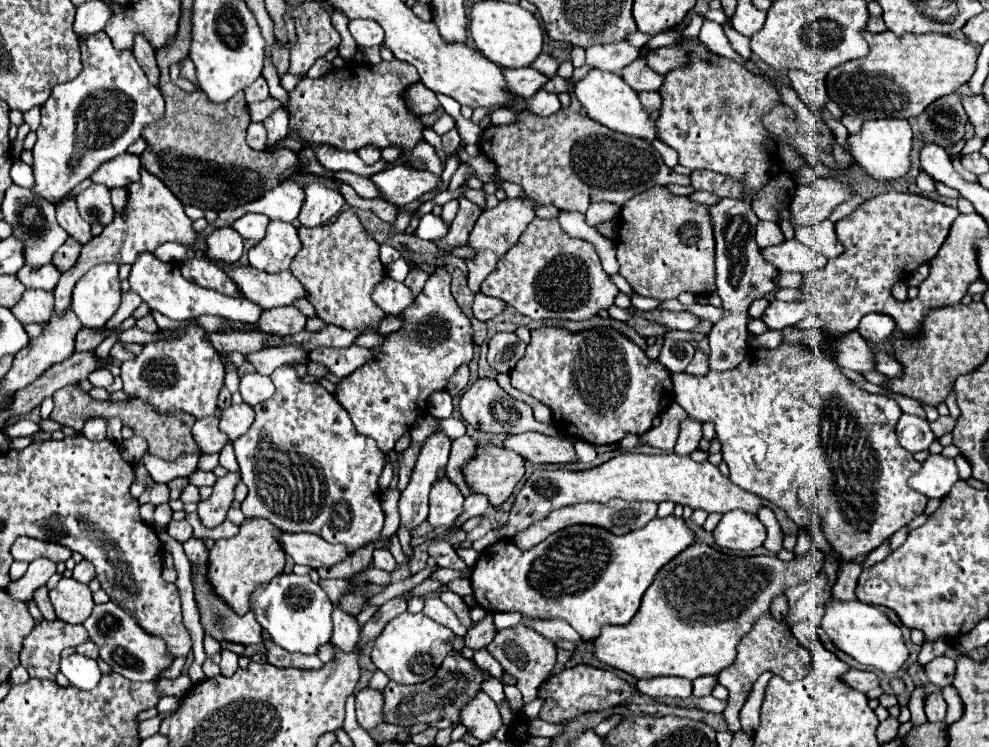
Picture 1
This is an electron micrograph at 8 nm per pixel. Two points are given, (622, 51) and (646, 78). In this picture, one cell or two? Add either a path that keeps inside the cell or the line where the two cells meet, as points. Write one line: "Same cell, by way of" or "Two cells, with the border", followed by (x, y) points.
Two cells, with the border (621, 75), (623, 68), (626, 68), (629, 64), (631, 64), (631, 62), (634, 62), (638, 58), (638, 53), (640, 51)

